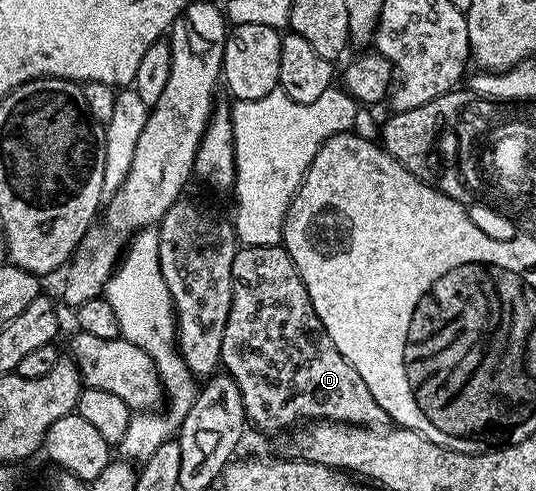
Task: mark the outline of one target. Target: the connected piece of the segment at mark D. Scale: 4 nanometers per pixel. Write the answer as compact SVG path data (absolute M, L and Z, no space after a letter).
M282 245L236 249L231 265L231 307L219 357L222 369L240 389L246 417L263 430L294 427L304 420L352 424L384 421L383 409L373 400L373 392L365 388L365 380L329 340L329 332L325 332Z

